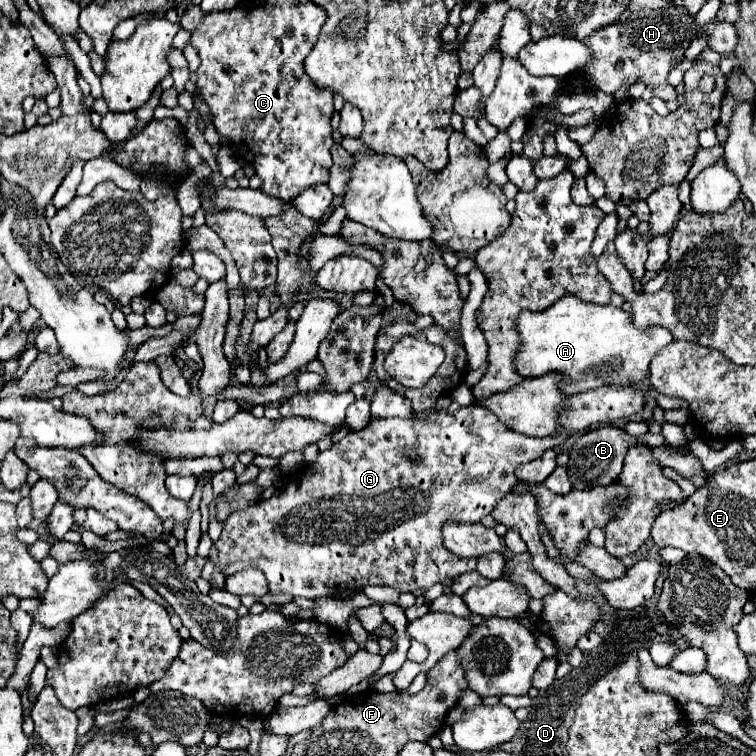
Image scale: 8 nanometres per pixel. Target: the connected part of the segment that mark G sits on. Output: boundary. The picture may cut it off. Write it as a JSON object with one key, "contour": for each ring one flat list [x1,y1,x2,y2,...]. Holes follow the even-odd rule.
{"contour":[[602,386,596,390,588,390,576,396,568,396,564,400,564,408,560,412,560,424,562,424,562,432,558,432,556,436,546,436,546,438,530,438,530,436,520,436,518,432,508,430,490,410,486,408,478,408,478,406,466,406,460,408,454,416,448,414,446,410,430,410,422,416,412,416,412,418,384,418,384,420,374,420,372,424,368,424,364,430,360,432,350,432,346,434,338,444,334,444,332,448,328,448,326,452,318,454,318,460,298,478,288,480,286,488,278,494,272,496,270,500,262,500,260,504,242,510,242,512,234,512,228,516,228,520,224,522,222,528,222,536,216,542,218,554,220,554,220,570,224,576,232,576,244,568,258,568,264,572,268,584,270,584,270,594,290,594,290,596,302,596,302,598,320,598,320,596,338,596,344,590,362,590,364,586,390,586,396,588,398,592,414,592,418,588,428,590,430,586,444,582,446,578,456,578,464,572,476,570,476,558,460,558,456,554,452,554,450,550,444,548,442,544,442,524,446,520,460,520,460,522,480,522,480,518,484,518,486,514,492,512,492,508,496,508,496,500,500,500,500,496,504,496,504,492,510,492,512,486,516,484,516,476,514,470,520,464,532,462,536,458,540,458,546,450,550,448,558,448,560,444,564,444,566,438,596,426,596,424,604,424,604,422,612,422,612,420,622,420,622,418,630,418,638,412,644,410,646,404,646,394,634,386],[408,452,416,452,418,454,418,464,414,464,408,458]]}

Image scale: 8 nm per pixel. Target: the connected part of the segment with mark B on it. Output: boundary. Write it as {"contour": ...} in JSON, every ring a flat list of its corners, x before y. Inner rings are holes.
{"contour":[[598,426,596,430,590,430,590,432,578,436,574,446,568,450,568,454,570,454,568,476,570,476,572,486,578,490,586,490,596,484,608,486,608,484,616,482,616,478,622,472,622,462,628,452,628,446,636,446,636,444,642,444,642,442,638,438,626,434,618,426],[578,464,582,464,582,466,578,466]]}

